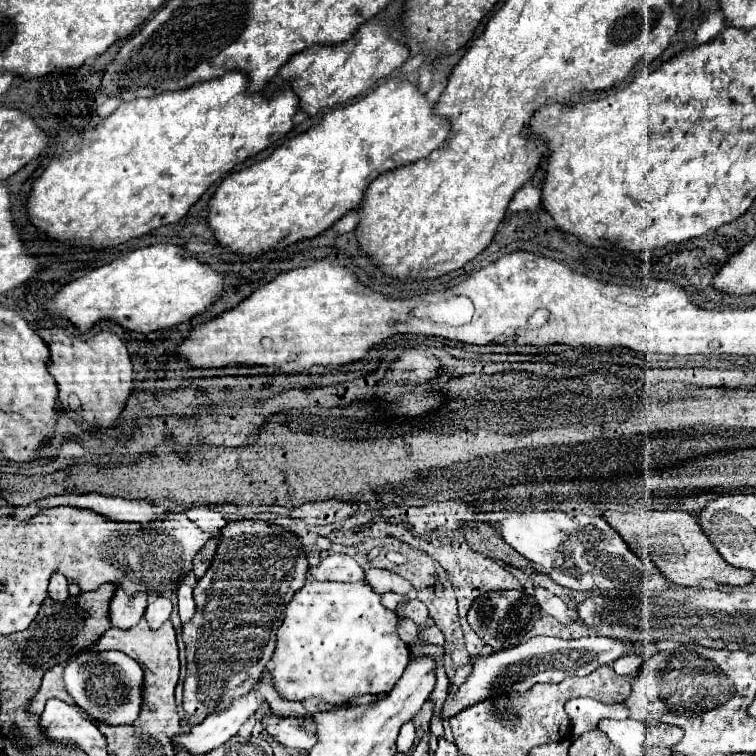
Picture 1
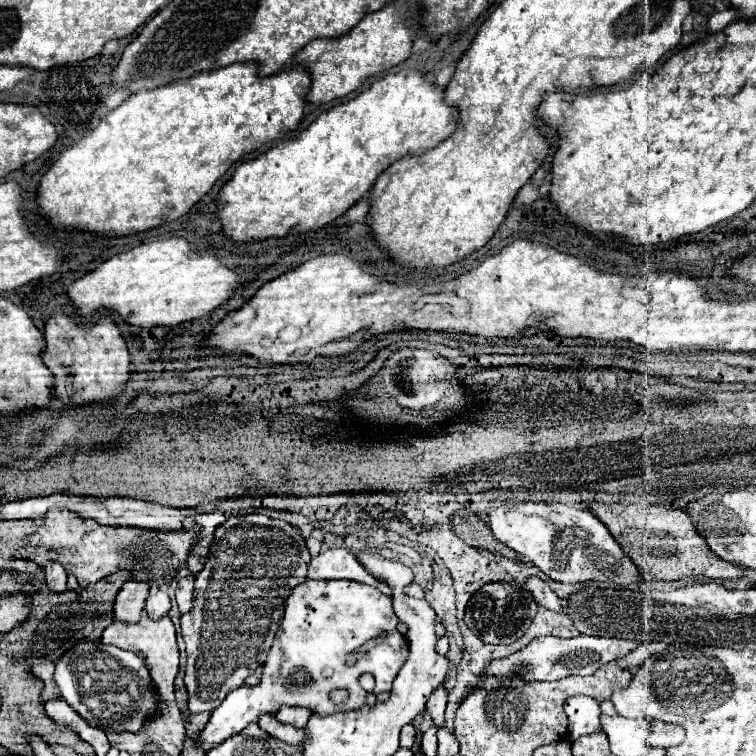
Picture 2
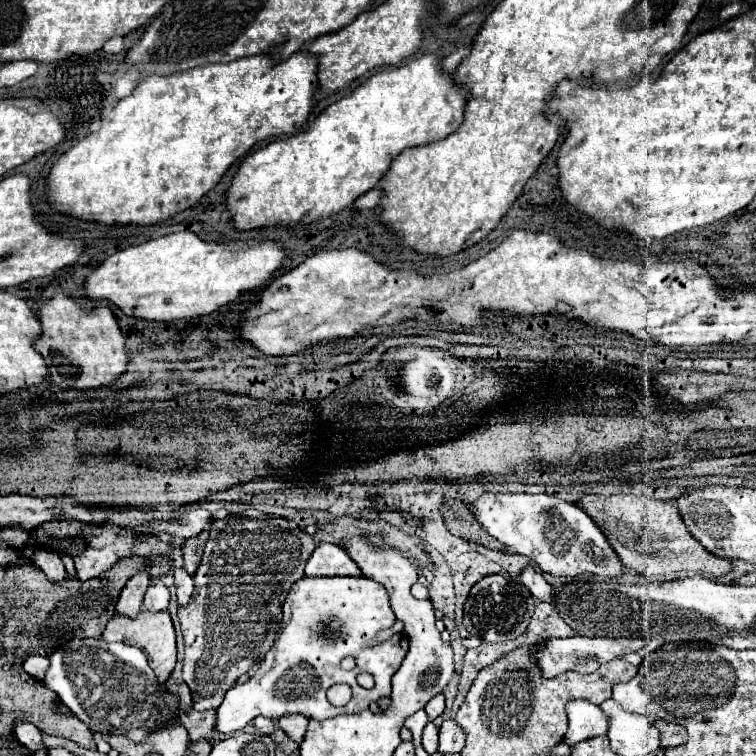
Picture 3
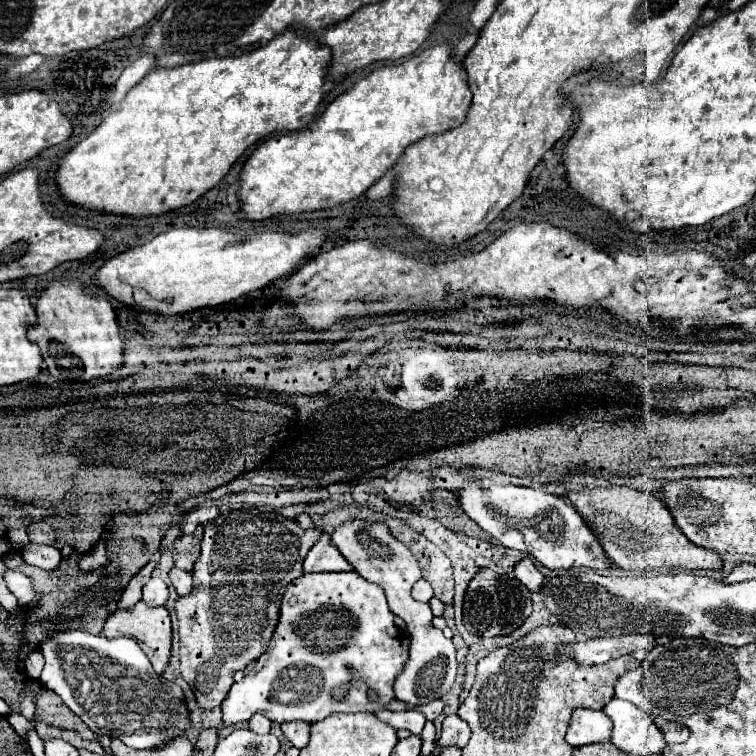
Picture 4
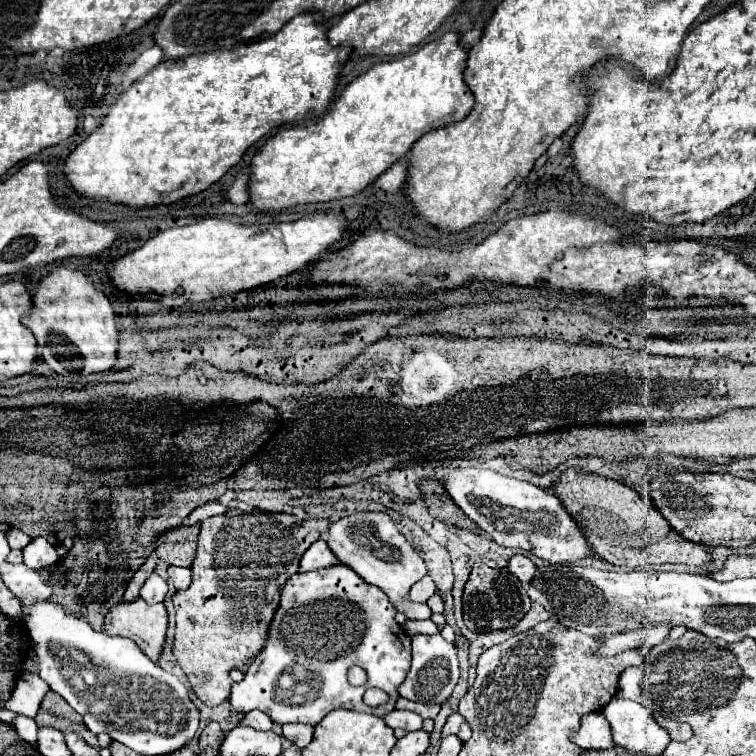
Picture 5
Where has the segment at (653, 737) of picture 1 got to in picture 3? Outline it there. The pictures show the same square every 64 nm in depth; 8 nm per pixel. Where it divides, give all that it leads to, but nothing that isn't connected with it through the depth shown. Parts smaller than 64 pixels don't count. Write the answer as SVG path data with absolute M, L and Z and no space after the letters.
M654 720L654 726L660 730L662 734L662 748L668 746L680 746L684 744L684 740L688 738L688 732L684 726L680 724L668 724L664 720Z

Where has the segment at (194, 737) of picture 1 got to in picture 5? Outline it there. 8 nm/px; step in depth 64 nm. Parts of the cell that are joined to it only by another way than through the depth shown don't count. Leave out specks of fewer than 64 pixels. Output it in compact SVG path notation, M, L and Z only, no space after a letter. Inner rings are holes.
M334 564L332 568L320 568L312 572L296 572L286 580L282 588L280 606L270 624L266 646L252 660L244 680L232 686L232 706L240 712L258 708L266 712L276 724L302 722L316 726L330 710L336 708L386 716L394 710L394 704L398 700L398 686L404 682L404 676L408 674L412 662L410 636L404 632L404 628L398 626L394 616L396 608L388 600L388 596L380 588L366 584L354 570L344 564ZM354 664L364 668L368 674L368 682L358 688L350 686L350 682L346 680L346 672ZM370 686L388 692L390 700L380 708L366 706L362 702L362 696Z

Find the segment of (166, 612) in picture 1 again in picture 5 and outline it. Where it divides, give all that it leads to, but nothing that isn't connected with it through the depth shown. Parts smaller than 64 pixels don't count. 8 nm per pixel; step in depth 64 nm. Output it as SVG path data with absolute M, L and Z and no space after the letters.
M154 572L154 574L144 582L142 592L140 592L140 598L144 598L148 604L156 604L156 602L162 602L162 600L164 600L166 592L168 592L166 580Z

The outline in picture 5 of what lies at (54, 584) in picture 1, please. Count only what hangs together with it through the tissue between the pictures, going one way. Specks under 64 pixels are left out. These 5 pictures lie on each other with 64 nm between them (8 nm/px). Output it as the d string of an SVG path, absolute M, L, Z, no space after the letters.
M32 538L32 542L24 548L24 564L28 568L44 568L56 560L56 550L46 538Z

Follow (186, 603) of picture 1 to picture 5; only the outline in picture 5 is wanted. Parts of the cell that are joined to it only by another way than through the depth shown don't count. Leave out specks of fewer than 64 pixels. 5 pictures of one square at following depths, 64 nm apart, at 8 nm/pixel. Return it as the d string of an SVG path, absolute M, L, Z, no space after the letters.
M168 566L168 578L176 586L176 590L184 590L184 588L190 586L192 570L190 568L180 568L180 566Z

